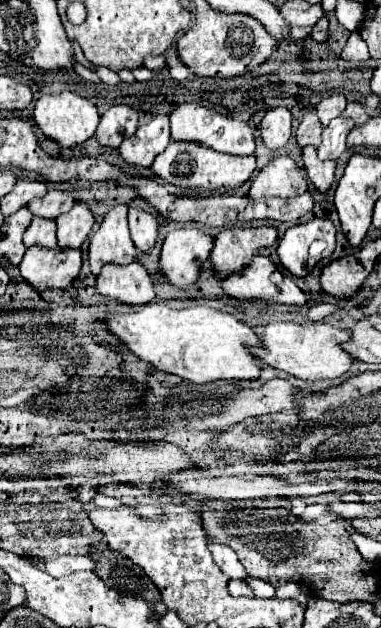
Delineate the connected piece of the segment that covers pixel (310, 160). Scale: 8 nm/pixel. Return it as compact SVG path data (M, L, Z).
M305 146L303 148L303 164L309 176L309 182L319 190L319 192L327 192L329 186L333 184L333 176L335 176L335 160L319 160L317 158L317 150L313 146Z

